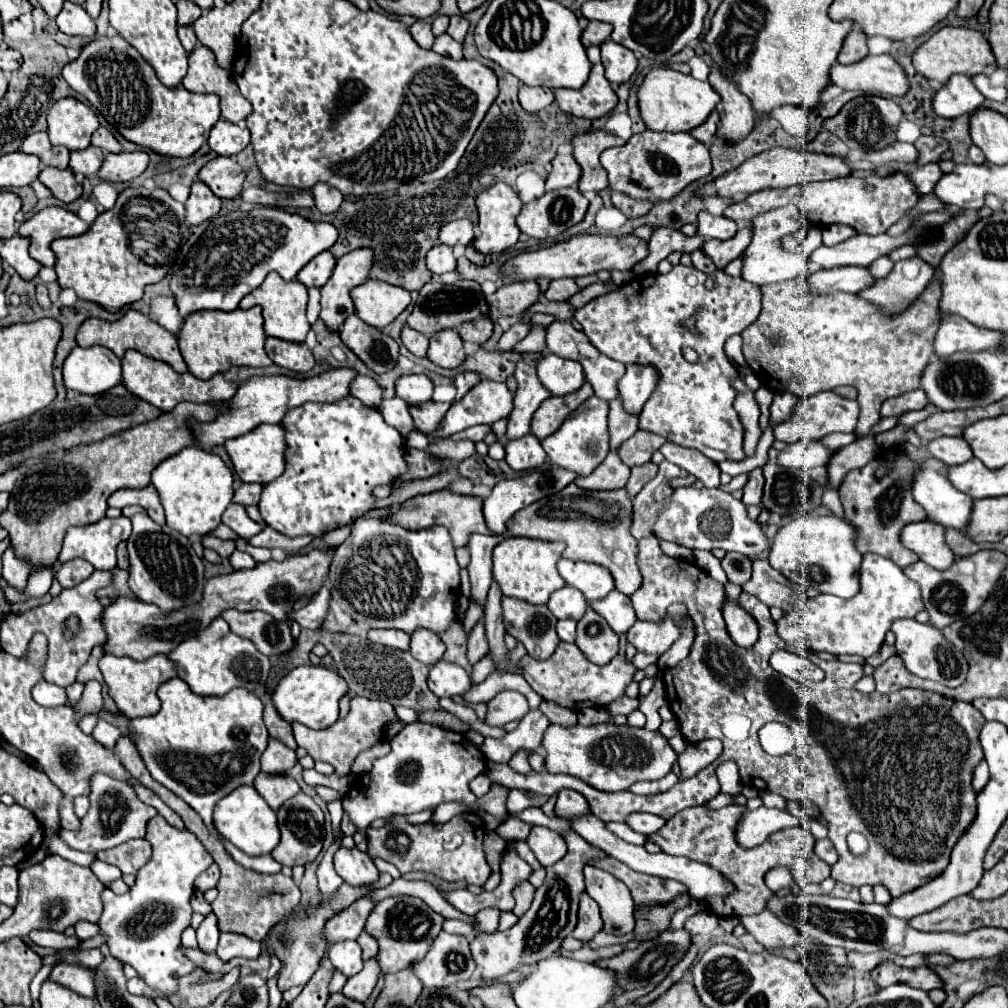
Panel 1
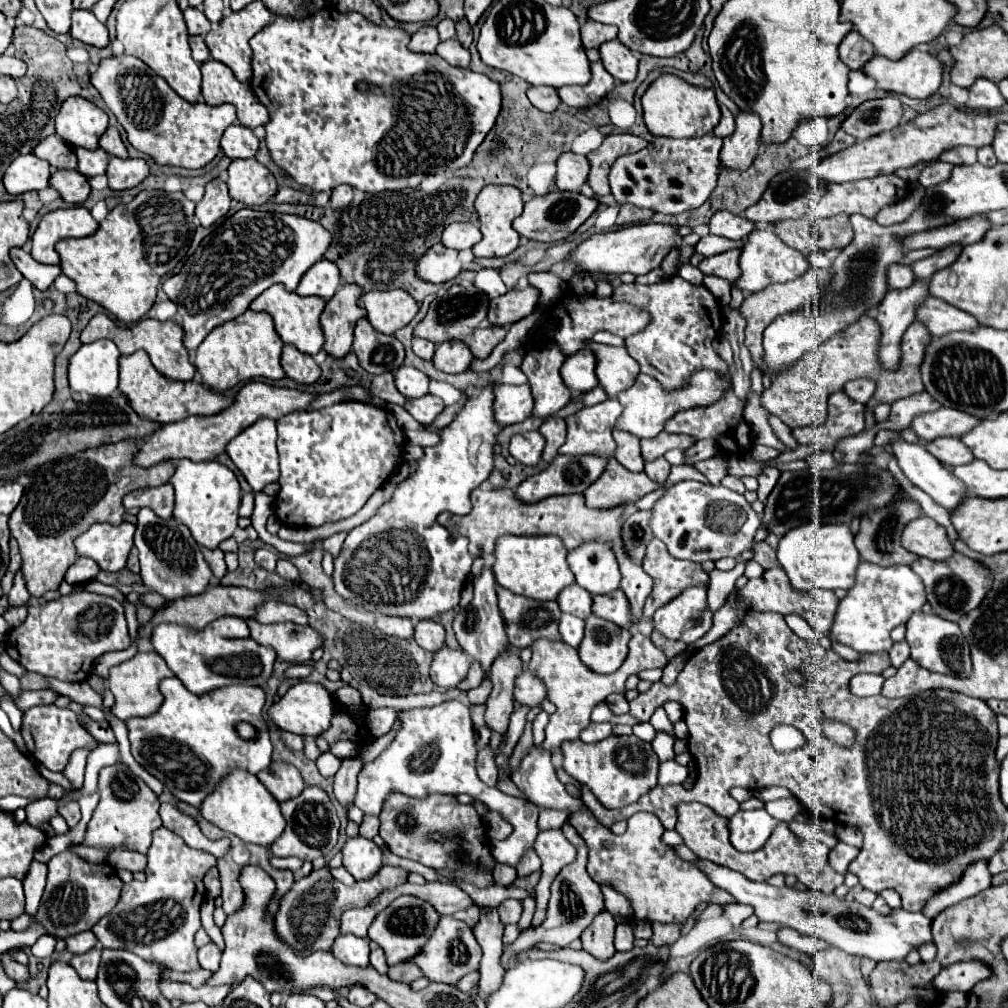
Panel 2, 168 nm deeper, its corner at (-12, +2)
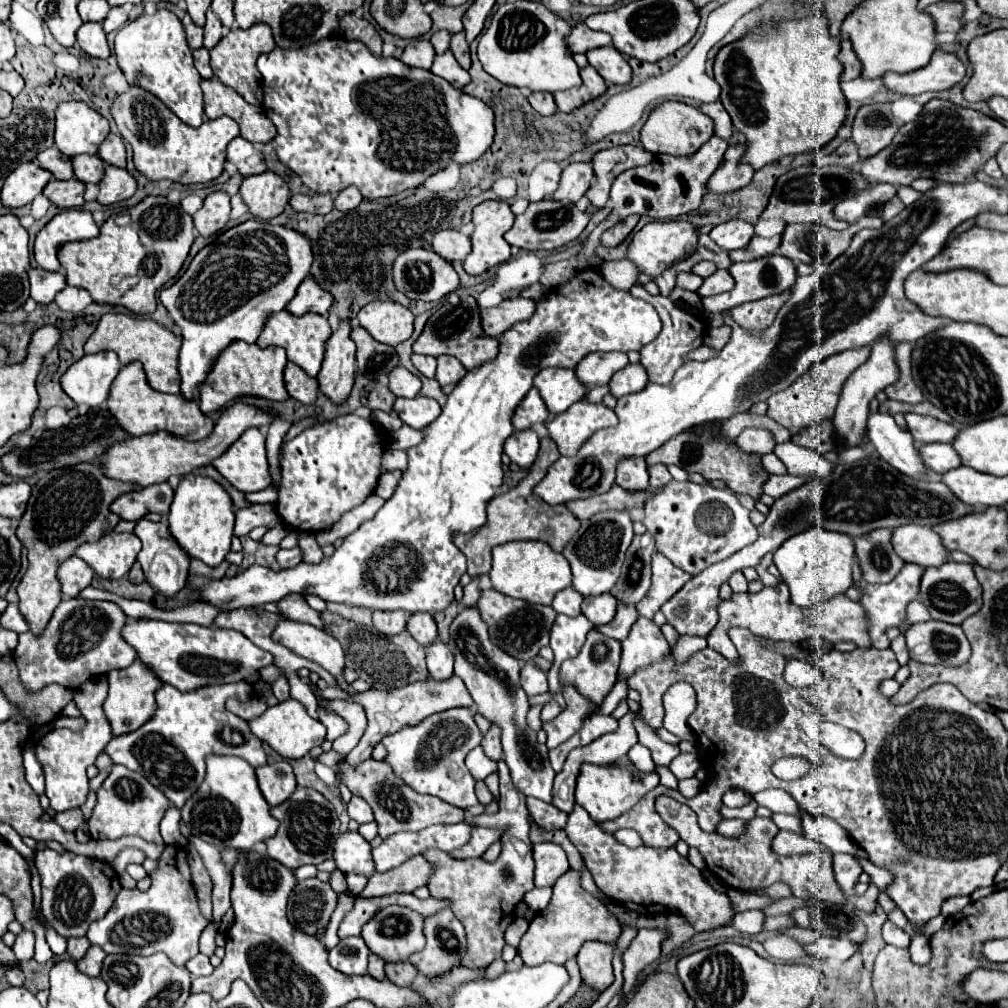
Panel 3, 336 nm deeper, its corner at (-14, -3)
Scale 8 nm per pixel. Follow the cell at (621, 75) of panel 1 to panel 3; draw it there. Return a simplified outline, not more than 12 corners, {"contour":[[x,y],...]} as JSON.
{"contour":[[614,46],[586,58],[608,84],[628,84],[632,68]]}

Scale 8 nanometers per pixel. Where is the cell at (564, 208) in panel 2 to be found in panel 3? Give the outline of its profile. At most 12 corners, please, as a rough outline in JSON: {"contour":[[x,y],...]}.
{"contour":[[532,202],[504,234],[524,250],[576,240],[588,212],[572,202]]}

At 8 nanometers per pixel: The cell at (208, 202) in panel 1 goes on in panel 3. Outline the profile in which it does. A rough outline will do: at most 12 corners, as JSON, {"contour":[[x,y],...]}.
{"contour":[[210,192],[194,214],[204,238],[230,220],[230,196]]}

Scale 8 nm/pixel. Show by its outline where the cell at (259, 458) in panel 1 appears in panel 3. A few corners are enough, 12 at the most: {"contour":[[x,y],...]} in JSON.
{"contour":[[248,428],[214,462],[240,492],[270,486],[266,436]]}

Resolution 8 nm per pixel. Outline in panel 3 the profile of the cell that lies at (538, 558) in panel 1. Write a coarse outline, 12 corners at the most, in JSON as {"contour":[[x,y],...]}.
{"contour":[[534,540],[492,550],[492,588],[552,604],[568,560]]}

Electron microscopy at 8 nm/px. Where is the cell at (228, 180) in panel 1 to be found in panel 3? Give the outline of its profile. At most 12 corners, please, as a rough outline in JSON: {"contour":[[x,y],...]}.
{"contour":[[266,170],[242,180],[240,198],[254,218],[284,210],[290,190]]}

